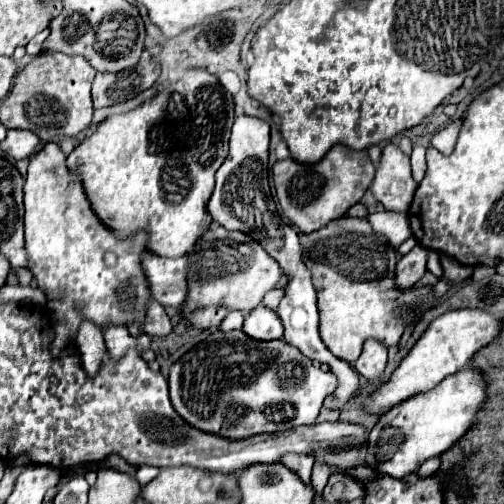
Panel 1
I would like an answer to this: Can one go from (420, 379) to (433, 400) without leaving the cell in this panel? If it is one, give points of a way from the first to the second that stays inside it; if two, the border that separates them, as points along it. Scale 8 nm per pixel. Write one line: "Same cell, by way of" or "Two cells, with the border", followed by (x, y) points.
Two cells, with the border (382, 415), (390, 411), (392, 407), (399, 405), (402, 401), (410, 399), (411, 396), (431, 391), (446, 377), (468, 367)

